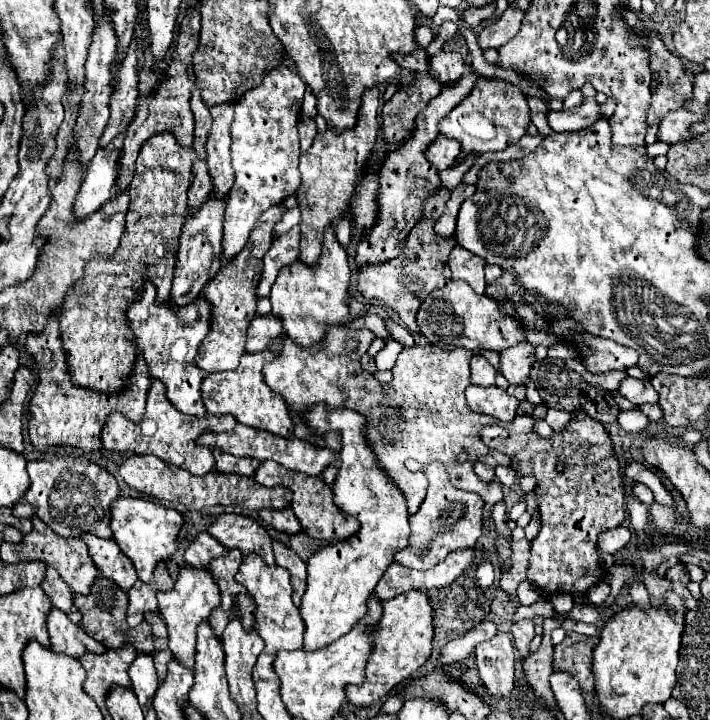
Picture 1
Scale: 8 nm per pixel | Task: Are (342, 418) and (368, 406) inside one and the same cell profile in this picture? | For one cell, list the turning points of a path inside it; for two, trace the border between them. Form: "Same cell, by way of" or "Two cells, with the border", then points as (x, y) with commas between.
Two cells, with the border (304, 421), (309, 410), (319, 404), (324, 404), (328, 409), (356, 410), (366, 420), (364, 437), (370, 449), (375, 453), (377, 463)

